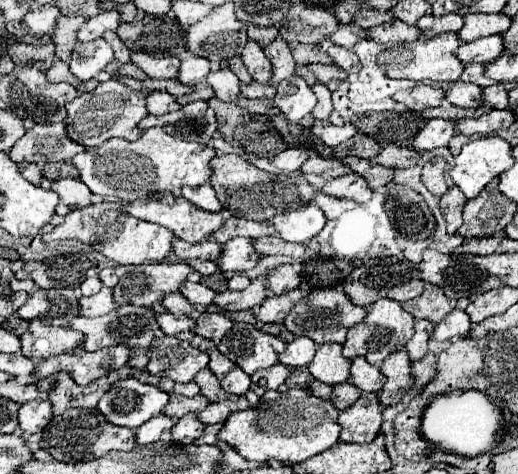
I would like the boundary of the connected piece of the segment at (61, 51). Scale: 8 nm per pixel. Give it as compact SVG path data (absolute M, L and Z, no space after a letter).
M59 17L55 27L53 27L53 33L51 33L51 39L55 43L55 57L61 59L61 61L67 61L71 57L71 51L77 43L77 29L85 23L83 17Z

